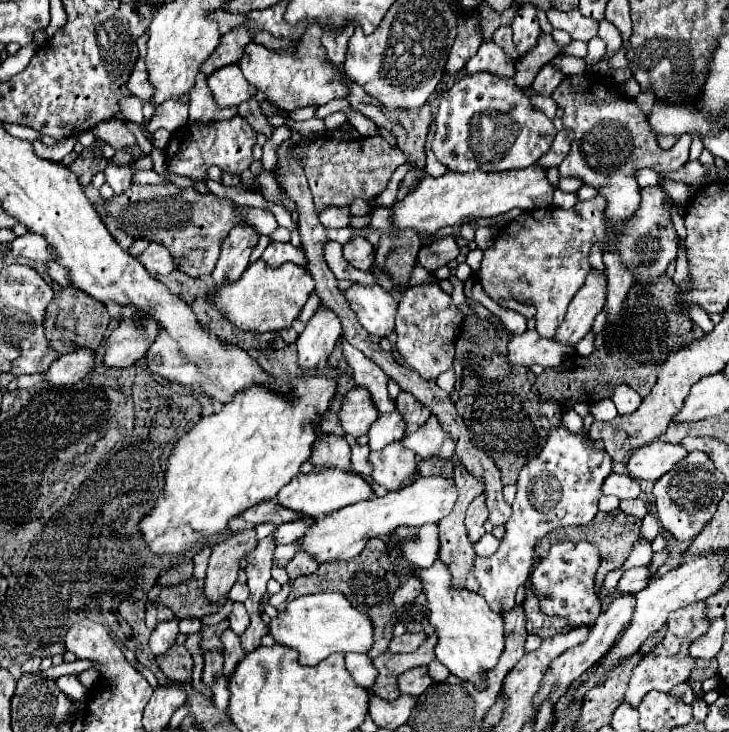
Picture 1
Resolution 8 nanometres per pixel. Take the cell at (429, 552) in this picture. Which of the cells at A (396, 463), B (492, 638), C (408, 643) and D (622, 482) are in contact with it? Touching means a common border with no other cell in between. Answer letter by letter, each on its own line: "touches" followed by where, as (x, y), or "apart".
A: apart
B: touches (426, 567)
C: apart
D: apart

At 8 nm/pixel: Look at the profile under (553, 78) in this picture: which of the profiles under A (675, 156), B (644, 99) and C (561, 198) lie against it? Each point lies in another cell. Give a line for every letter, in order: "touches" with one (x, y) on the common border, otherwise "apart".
A: touches (557, 85)
B: apart
C: apart

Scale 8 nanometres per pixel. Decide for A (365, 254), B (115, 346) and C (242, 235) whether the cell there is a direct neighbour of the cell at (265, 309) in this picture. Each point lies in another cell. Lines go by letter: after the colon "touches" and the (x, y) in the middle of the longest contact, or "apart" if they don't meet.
A: apart
B: apart
C: touches (234, 280)

